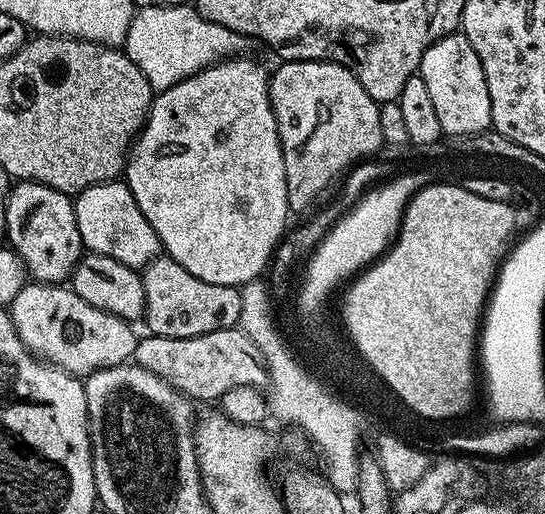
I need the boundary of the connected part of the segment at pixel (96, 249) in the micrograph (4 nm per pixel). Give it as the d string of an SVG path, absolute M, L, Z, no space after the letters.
M111 181L85 187L74 199L74 212L82 246L87 252L113 257L120 265L141 269L157 259L162 251L161 241L152 225L148 225L148 217L140 213L140 205L136 205L136 197L132 197L125 182Z

